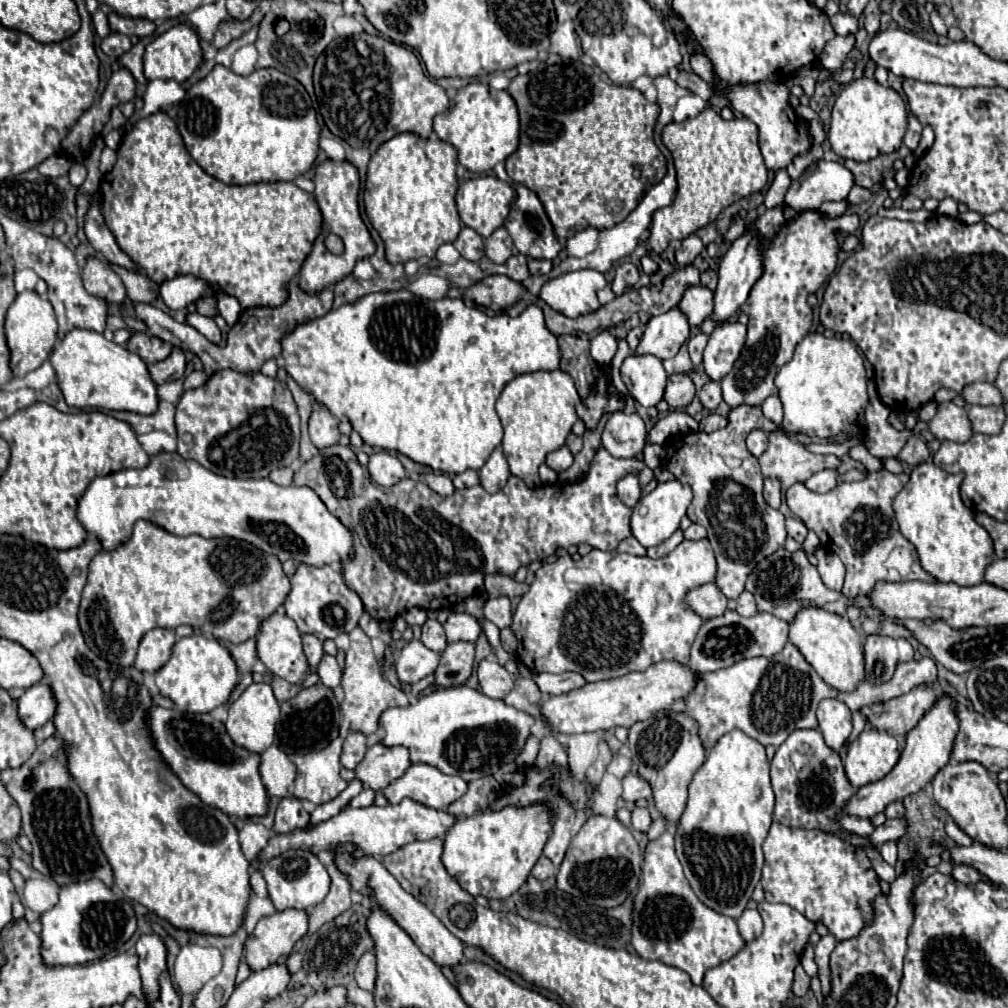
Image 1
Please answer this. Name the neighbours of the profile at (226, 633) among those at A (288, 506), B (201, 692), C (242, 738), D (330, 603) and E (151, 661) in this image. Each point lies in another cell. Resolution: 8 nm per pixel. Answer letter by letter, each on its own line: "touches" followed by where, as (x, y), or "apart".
A: touches (193, 534)
B: touches (208, 635)
C: apart
D: touches (288, 593)
E: touches (143, 636)

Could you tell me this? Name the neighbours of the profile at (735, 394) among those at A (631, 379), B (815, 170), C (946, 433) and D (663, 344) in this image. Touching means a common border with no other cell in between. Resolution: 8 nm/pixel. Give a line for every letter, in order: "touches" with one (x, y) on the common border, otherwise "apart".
A: apart
B: touches (807, 209)
C: apart
D: apart

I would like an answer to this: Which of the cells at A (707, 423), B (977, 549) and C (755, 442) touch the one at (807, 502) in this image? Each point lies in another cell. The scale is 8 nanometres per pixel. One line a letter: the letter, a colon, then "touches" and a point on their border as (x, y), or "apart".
A: apart
B: touches (906, 537)
C: apart

